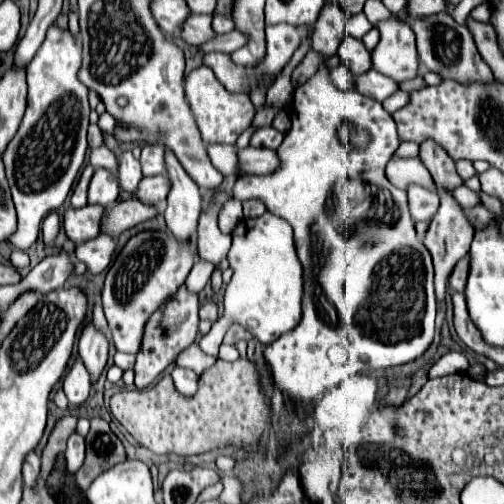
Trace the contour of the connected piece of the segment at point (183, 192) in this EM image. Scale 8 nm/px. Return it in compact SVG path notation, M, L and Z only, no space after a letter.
M167 149L167 177L171 179L171 191L167 197L165 223L169 233L179 241L191 241L197 235L197 221L203 211L201 193L193 179L183 171L175 155Z

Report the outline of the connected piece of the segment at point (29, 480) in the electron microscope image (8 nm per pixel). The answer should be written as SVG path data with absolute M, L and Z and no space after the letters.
M35 453L27 455L27 459L23 463L23 481L25 481L25 485L35 489L39 473L41 473L41 459Z

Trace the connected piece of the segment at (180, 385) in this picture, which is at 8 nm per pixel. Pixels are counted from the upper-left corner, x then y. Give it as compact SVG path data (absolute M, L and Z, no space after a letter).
M175 367L173 373L171 373L173 381L175 381L175 387L183 393L183 395L193 395L197 391L197 375L189 369L183 369L183 367Z

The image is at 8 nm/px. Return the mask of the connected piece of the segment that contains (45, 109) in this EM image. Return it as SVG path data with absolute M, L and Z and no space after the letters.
M57 23L49 27L47 37L43 41L43 47L35 55L35 59L27 67L27 111L21 121L21 127L15 135L15 139L7 145L7 151L3 153L5 173L11 187L13 203L17 209L19 227L15 235L9 239L17 249L29 249L37 241L37 233L41 227L43 217L47 217L51 211L59 209L67 195L71 193L73 181L85 161L87 153L87 127L89 127L89 89L79 81L77 73L81 69L81 39L75 37L69 29L61 29Z

